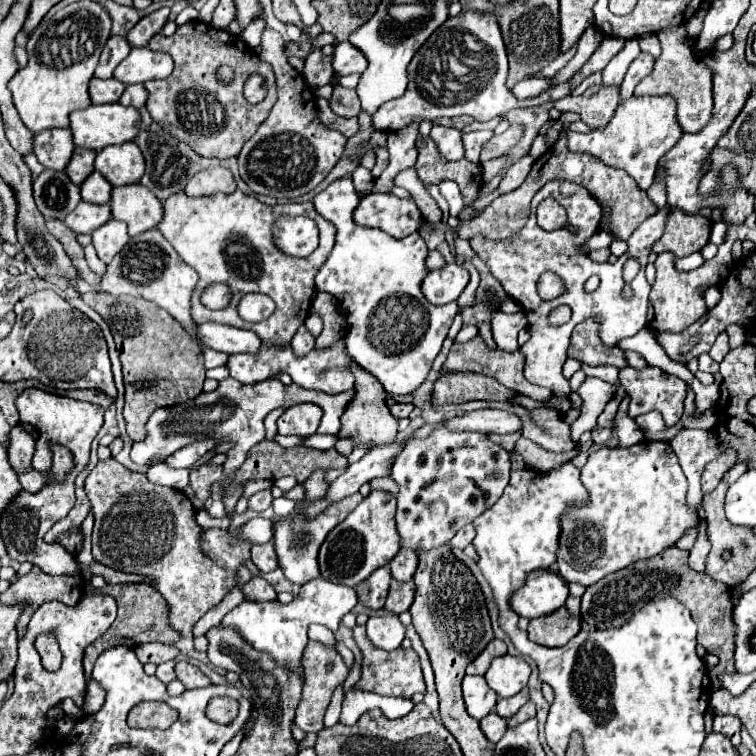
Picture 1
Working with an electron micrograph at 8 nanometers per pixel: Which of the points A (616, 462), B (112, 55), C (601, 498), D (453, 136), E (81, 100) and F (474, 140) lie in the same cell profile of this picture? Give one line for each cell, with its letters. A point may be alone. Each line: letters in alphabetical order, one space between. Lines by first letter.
A C
B
D
E
F

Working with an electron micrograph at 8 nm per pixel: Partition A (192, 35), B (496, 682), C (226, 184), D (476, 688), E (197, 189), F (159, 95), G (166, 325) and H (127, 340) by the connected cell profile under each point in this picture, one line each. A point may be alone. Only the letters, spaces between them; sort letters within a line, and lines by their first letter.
A F
B
C E
D
G H

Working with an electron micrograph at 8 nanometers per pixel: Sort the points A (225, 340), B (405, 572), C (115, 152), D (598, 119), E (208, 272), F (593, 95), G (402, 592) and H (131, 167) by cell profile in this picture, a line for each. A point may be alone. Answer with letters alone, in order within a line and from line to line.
A
B
C H
D F
E
G

